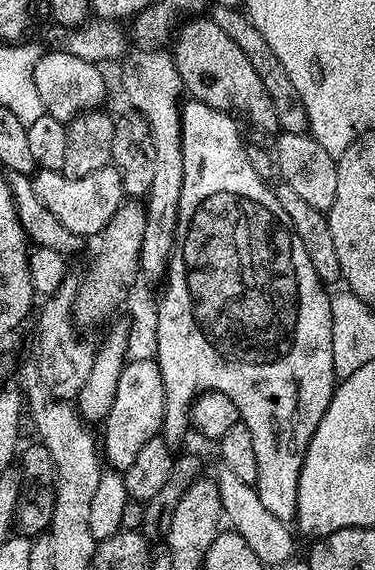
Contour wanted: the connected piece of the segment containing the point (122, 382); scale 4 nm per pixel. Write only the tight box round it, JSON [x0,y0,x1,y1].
[101,357,165,473]

